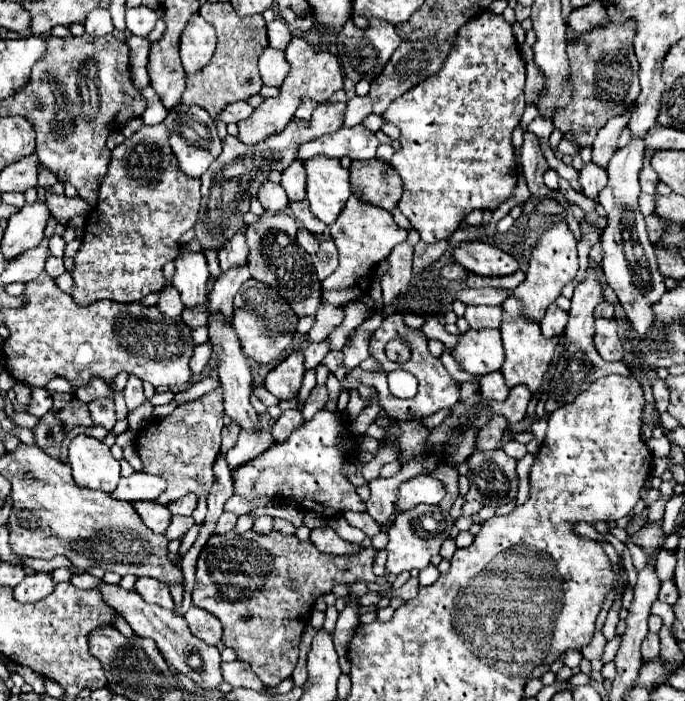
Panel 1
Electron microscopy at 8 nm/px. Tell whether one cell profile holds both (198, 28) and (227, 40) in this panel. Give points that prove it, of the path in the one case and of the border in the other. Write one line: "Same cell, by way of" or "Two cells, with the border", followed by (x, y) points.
Two cells, with the border (187, 74), (201, 71), (212, 60), (217, 47), (215, 29), (199, 12)

